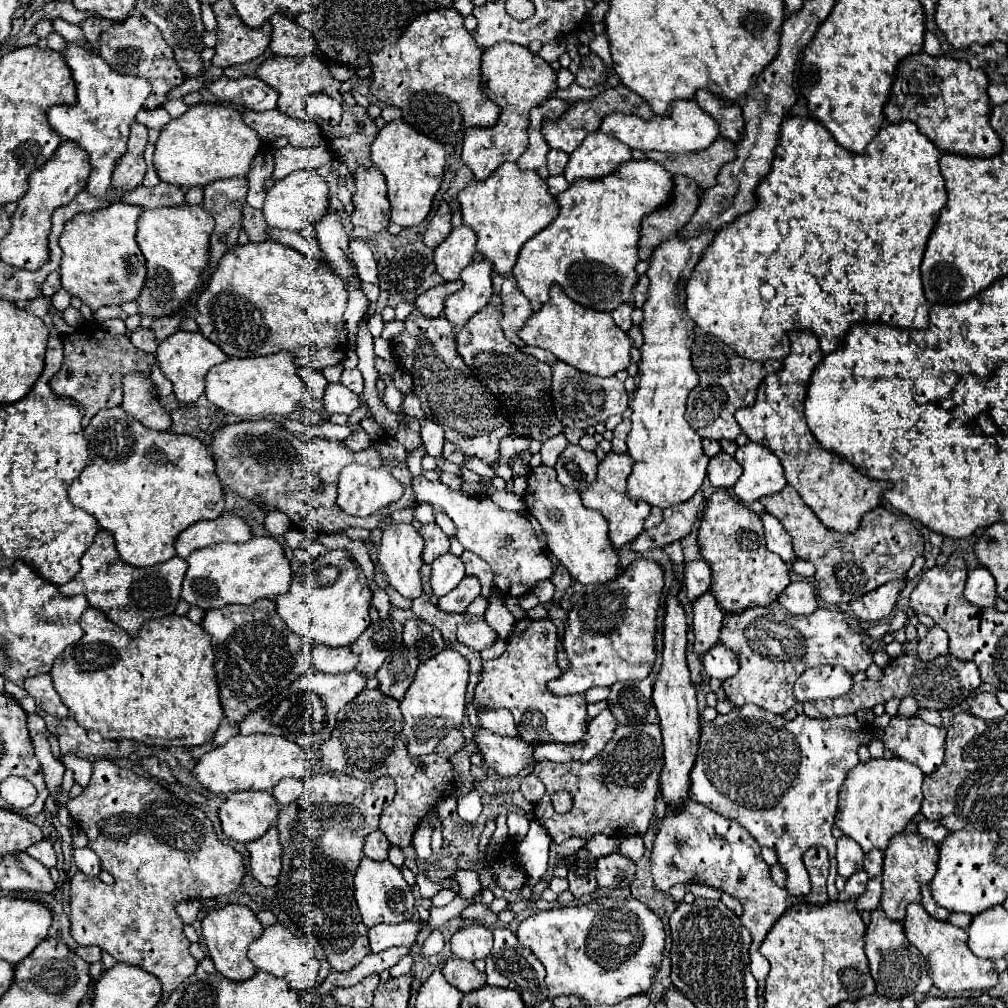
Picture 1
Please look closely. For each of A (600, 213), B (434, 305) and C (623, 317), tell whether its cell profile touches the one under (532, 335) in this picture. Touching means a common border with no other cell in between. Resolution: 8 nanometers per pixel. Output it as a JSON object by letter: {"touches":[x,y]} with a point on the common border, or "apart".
{"A":{"touches":[572,299]},"B":"apart","C":{"touches":[617,324]}}

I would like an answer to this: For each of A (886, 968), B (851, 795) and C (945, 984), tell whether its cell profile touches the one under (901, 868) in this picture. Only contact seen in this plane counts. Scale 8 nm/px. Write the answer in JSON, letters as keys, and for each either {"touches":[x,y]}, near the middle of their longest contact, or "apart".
{"A":{"touches":[888,916]},"B":{"touches":[892,839]},"C":{"touches":[906,909]}}

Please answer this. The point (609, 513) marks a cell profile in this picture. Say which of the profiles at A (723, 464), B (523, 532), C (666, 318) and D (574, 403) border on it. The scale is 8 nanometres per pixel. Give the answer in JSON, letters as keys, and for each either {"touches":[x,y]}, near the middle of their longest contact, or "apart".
{"A":"apart","B":"apart","C":{"touches":[627,486]},"D":"apart"}

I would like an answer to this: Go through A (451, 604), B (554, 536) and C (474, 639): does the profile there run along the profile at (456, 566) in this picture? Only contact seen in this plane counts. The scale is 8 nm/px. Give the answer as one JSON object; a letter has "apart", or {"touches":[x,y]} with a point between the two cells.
{"A":{"touches":[454,587]},"B":"apart","C":"apart"}

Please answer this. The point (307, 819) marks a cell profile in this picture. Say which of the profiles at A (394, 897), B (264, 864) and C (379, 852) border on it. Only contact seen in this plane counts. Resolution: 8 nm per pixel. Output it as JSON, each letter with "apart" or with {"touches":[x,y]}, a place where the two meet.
{"A":{"touches":[353,895]},"B":{"touches":[282,853]},"C":{"touches":[365,838]}}

